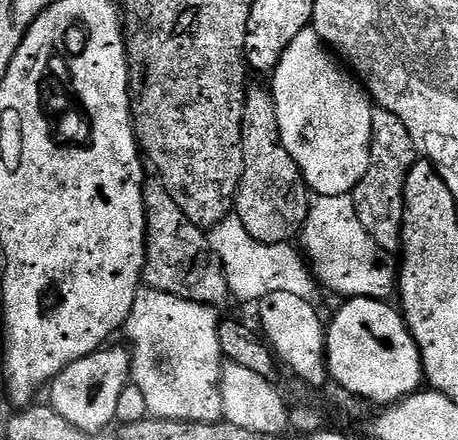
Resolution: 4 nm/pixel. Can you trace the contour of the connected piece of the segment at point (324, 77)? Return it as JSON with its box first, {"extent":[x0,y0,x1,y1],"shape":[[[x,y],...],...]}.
{"extent":[270,28,374,194],"shape":[[[305,28],[290,40],[270,81],[282,144],[293,157],[311,193],[351,194],[370,168],[374,103],[368,91],[333,57],[329,47],[311,28]]]}

